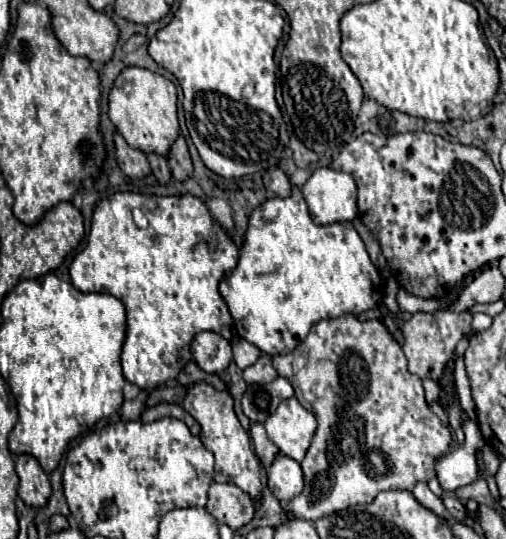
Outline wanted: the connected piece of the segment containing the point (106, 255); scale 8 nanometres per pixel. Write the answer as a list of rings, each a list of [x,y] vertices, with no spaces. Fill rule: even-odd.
[[[119,192],[97,204],[91,222],[89,242],[83,252],[79,252],[69,268],[71,282],[79,292],[111,294],[123,302],[127,310],[127,338],[123,344],[121,364],[123,376],[139,386],[141,390],[151,390],[167,380],[177,378],[177,374],[193,360],[191,342],[195,334],[203,330],[219,332],[231,338],[233,318],[227,310],[225,300],[219,294],[219,282],[229,274],[239,260],[239,248],[233,244],[229,234],[213,220],[207,206],[195,196],[141,196],[133,192]],[[141,208],[149,220],[149,230],[139,230],[133,224],[131,210]]]

